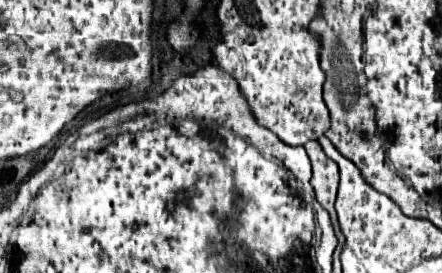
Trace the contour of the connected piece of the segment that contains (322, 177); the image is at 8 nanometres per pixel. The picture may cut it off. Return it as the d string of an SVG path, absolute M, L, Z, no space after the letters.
M306 142L304 148L312 160L310 184L316 190L316 200L322 204L324 210L328 210L328 214L332 216L332 224L338 232L338 238L342 238L336 210L334 210L334 200L336 200L336 190L338 190L338 166L322 152L322 146L318 142Z

